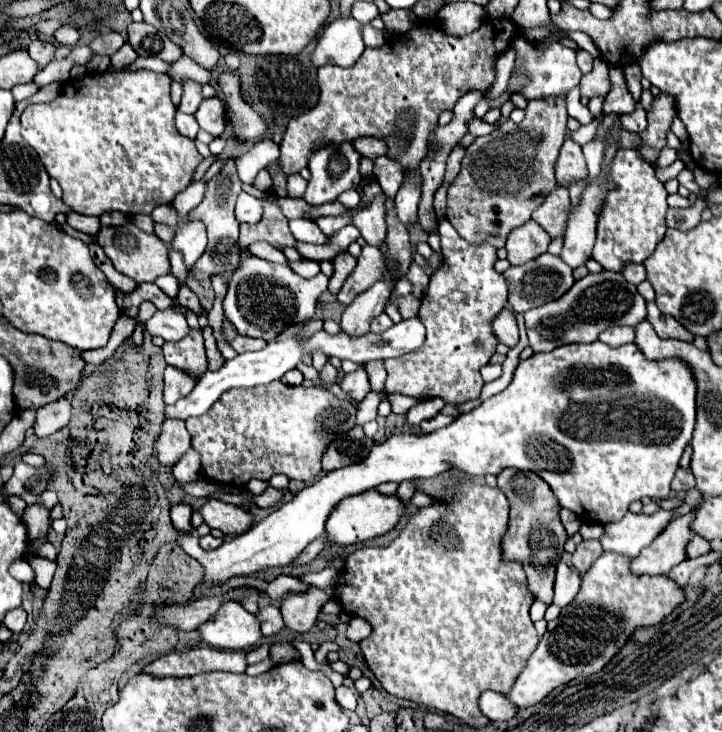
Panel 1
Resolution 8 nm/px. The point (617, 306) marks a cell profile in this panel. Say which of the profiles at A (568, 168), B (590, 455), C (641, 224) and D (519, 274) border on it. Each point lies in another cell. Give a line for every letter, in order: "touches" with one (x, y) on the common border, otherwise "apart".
A: apart
B: touches (567, 344)
C: touches (612, 270)
D: touches (553, 300)

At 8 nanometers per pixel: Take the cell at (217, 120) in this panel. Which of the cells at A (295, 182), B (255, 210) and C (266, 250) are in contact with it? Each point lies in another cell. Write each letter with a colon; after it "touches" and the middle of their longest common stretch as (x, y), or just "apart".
A: apart
B: apart
C: apart

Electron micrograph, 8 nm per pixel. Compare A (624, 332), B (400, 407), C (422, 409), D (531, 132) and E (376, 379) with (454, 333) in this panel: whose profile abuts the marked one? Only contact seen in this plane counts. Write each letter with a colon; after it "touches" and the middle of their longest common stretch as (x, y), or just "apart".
A: apart
B: touches (405, 395)
C: touches (433, 397)
D: touches (465, 238)
E: touches (386, 376)

